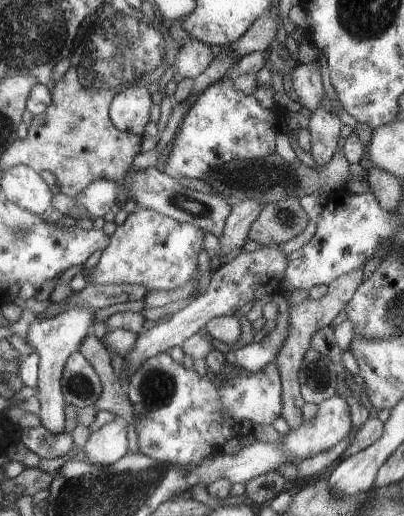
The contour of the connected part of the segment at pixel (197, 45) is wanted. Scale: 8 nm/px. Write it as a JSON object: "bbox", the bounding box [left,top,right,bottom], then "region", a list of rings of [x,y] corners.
{"bbox":[173,38,214,79],"region":[[[192,38],[191,41],[181,46],[173,69],[184,78],[192,77],[194,79],[197,75],[206,71],[206,67],[212,61],[214,61],[214,53],[212,53],[211,45]]]}

